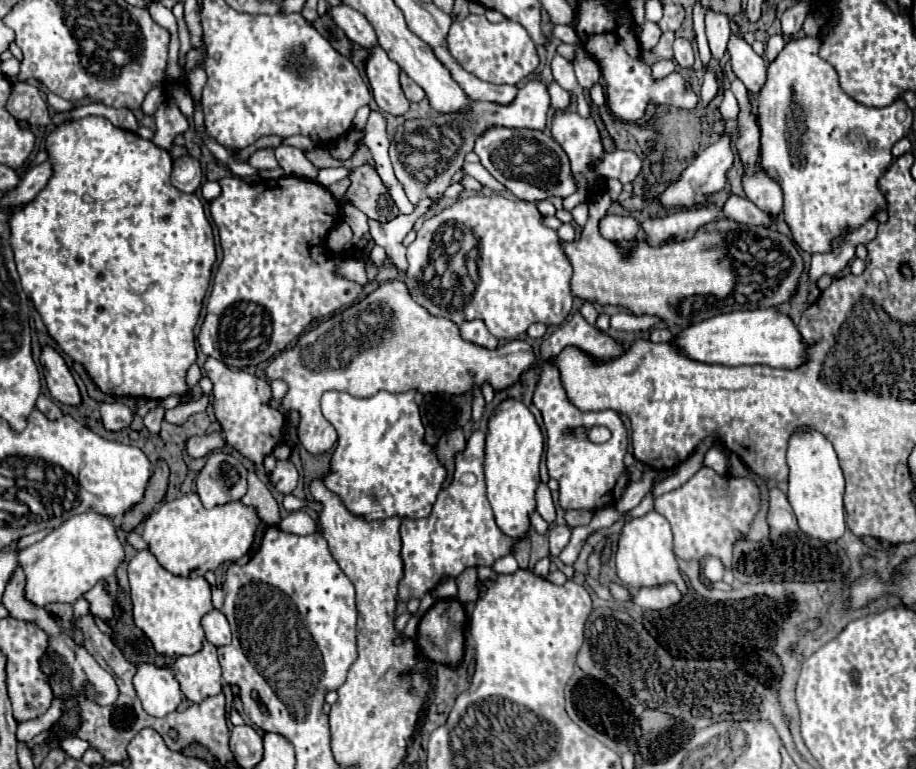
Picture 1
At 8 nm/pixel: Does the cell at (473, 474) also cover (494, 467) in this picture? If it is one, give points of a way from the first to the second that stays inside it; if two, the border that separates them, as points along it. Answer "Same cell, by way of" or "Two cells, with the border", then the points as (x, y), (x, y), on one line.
Two cells, with the border (486, 433), (484, 475), (487, 498), (489, 499), (495, 522), (501, 529), (501, 532), (517, 541)

